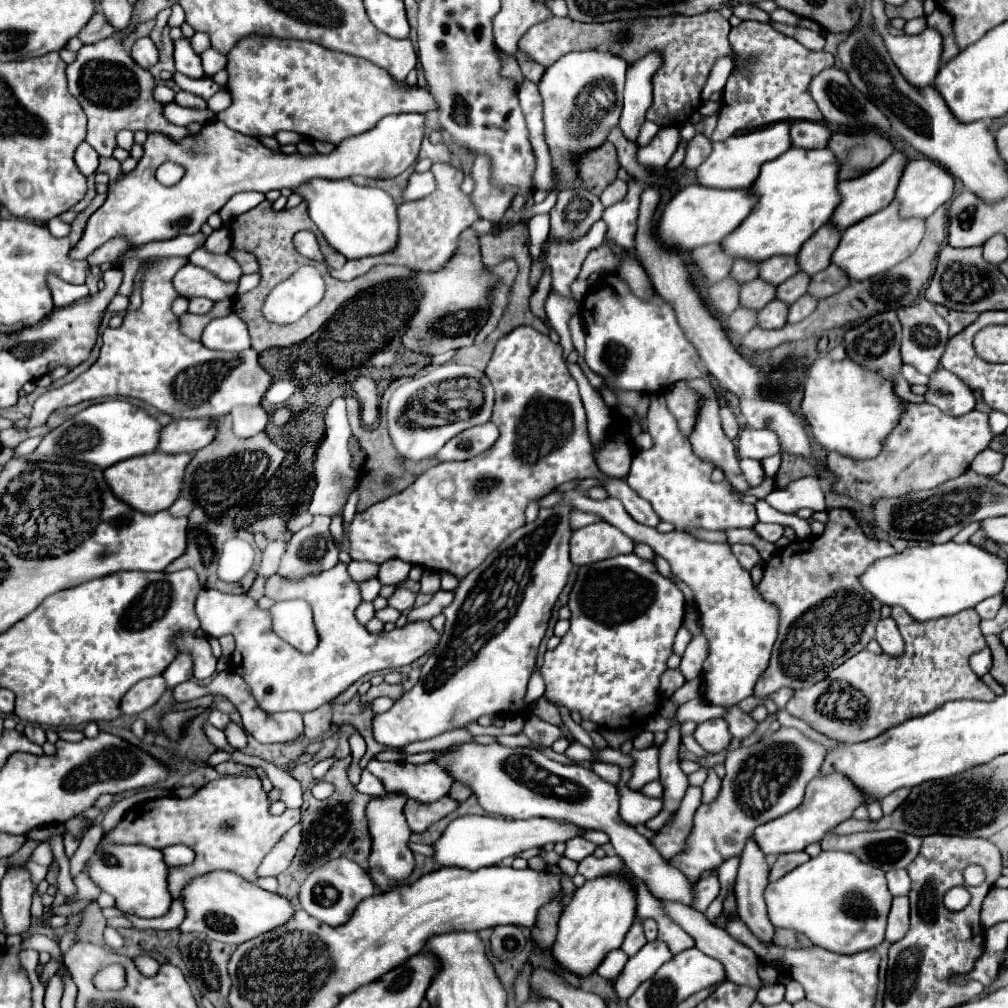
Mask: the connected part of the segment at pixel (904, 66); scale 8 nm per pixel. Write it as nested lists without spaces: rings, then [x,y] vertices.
[[[884,26],[878,32],[884,38],[884,44],[896,68],[902,70],[904,80],[908,80],[920,90],[930,86],[940,70],[942,38],[938,36],[938,32],[926,28],[916,36],[906,36],[906,34],[892,36],[886,32]]]

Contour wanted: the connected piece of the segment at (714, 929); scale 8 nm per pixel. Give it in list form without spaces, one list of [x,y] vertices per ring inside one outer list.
[[[662,900],[662,904],[664,904],[664,912],[666,912],[678,926],[682,926],[682,928],[694,938],[698,950],[702,950],[702,952],[708,954],[708,956],[714,956],[716,960],[720,960],[720,962],[724,964],[730,982],[734,982],[734,984],[744,984],[744,986],[750,986],[750,988],[754,988],[754,990],[758,990],[758,988],[762,986],[762,982],[760,982],[760,978],[758,978],[758,974],[756,974],[758,958],[756,958],[756,954],[754,954],[750,948],[746,948],[742,942],[734,940],[726,930],[722,930],[722,928],[710,924],[708,918],[706,918],[702,912],[694,910],[692,906],[684,906],[684,904],[674,902],[674,900],[670,900],[670,902],[664,902],[664,900]]]

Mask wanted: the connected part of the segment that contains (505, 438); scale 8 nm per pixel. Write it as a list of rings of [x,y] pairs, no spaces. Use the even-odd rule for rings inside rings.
[[[518,326],[496,342],[494,354],[486,366],[486,376],[496,390],[490,422],[500,428],[500,438],[492,448],[470,460],[432,466],[404,492],[394,494],[364,512],[356,512],[348,528],[352,560],[382,564],[390,558],[402,558],[410,564],[426,566],[430,570],[448,570],[462,580],[466,574],[470,574],[470,570],[478,568],[478,564],[482,564],[486,556],[494,552],[494,548],[498,548],[498,544],[510,532],[524,526],[524,510],[528,502],[538,500],[552,492],[556,486],[572,482],[576,478],[600,480],[608,496],[618,498],[636,522],[644,526],[656,526],[660,522],[648,500],[642,500],[624,480],[616,480],[610,476],[606,478],[606,474],[596,470],[592,458],[592,442],[586,430],[586,412],[578,394],[578,384],[564,364],[560,344],[550,342],[546,334],[534,330],[532,326]]]

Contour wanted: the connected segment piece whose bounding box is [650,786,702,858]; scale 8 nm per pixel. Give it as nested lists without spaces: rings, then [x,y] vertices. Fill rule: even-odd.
[[[690,786],[686,790],[678,810],[674,812],[674,816],[662,826],[662,830],[658,830],[654,834],[654,838],[650,838],[650,844],[664,858],[672,858],[684,848],[684,840],[692,828],[692,816],[696,812],[696,808],[700,806],[700,798],[702,798],[702,790]]]

